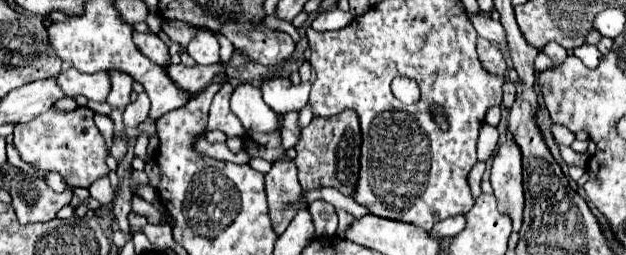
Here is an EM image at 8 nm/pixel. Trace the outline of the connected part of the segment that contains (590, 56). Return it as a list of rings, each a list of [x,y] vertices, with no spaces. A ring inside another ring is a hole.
[[[583,44],[583,46],[575,48],[573,54],[575,54],[577,58],[581,58],[581,62],[583,62],[587,68],[597,68],[599,62],[601,62],[601,58],[603,58],[603,54],[599,52],[599,48],[593,46],[593,44]]]

